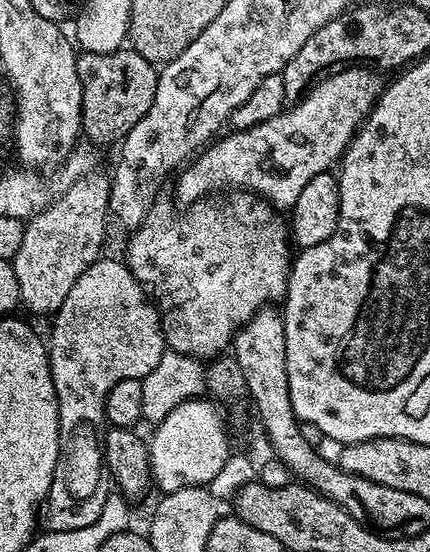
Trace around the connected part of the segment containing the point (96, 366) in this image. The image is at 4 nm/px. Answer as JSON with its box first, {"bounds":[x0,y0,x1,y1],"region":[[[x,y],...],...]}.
{"bounds":[37,255,168,533],"region":[[[102,255],[94,261],[83,274],[75,281],[75,285],[68,293],[56,313],[53,314],[54,326],[50,329],[48,336],[48,352],[50,355],[50,370],[52,371],[52,387],[56,391],[56,403],[58,404],[58,458],[56,459],[56,471],[52,471],[52,483],[48,495],[42,501],[38,508],[37,524],[43,532],[59,533],[60,531],[76,531],[83,527],[88,527],[91,523],[96,523],[100,519],[100,511],[104,511],[104,503],[108,496],[108,490],[102,486],[102,473],[104,477],[104,430],[107,428],[106,419],[106,400],[108,391],[116,387],[124,379],[136,379],[141,381],[142,378],[160,363],[163,353],[167,352],[168,346],[166,336],[162,333],[162,319],[158,315],[155,302],[148,296],[147,290],[132,275],[132,271],[126,266],[125,260],[115,259],[109,255]]]}

